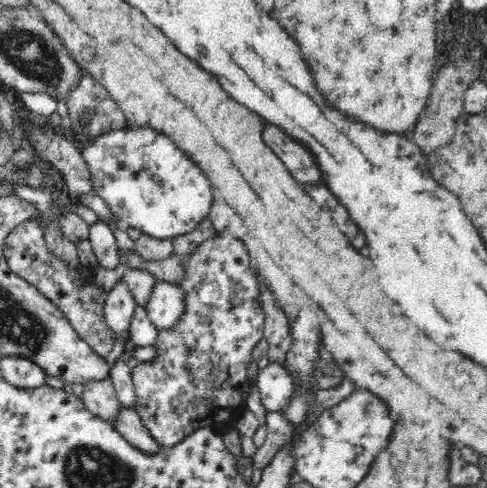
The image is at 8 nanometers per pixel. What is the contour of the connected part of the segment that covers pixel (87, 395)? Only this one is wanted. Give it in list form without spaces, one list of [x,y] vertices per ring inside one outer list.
[[[110,376],[101,377],[100,380],[93,377],[82,382],[82,384],[84,390],[79,396],[81,396],[80,398],[87,409],[108,421],[112,421],[112,416],[116,414],[121,402],[117,397],[115,384]]]

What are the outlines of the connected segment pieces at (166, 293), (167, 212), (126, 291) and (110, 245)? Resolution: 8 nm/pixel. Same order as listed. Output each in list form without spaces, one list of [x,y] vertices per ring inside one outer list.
[[[161,278],[155,280],[144,302],[146,317],[155,327],[167,328],[177,320],[180,316],[181,293],[182,289],[176,284],[166,282]]]
[[[129,125],[116,131],[100,133],[96,137],[87,137],[79,151],[90,173],[91,190],[104,199],[112,216],[122,226],[136,228],[150,236],[170,239],[190,232],[208,215],[213,197],[209,180],[206,180],[196,163],[178,148],[175,141],[155,129]]]
[[[122,279],[107,293],[103,308],[104,322],[119,336],[125,335],[132,322],[134,300],[128,285]]]
[[[106,222],[91,225],[89,241],[99,261],[98,265],[112,271],[116,270],[119,264],[118,251],[120,249],[118,249],[116,238],[109,225]]]

